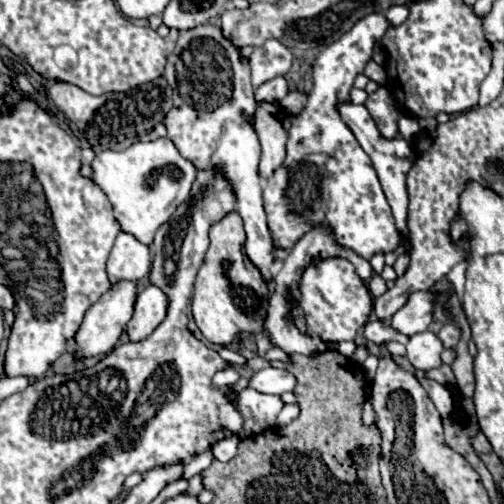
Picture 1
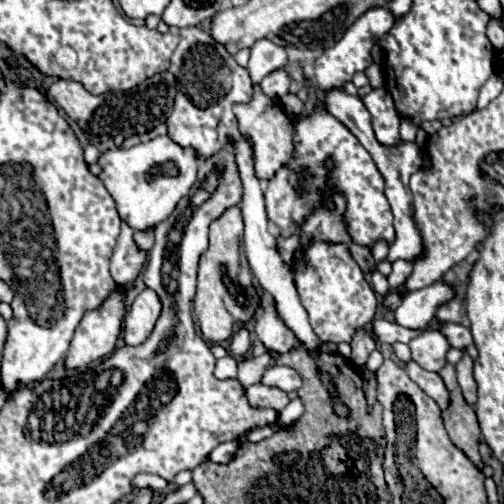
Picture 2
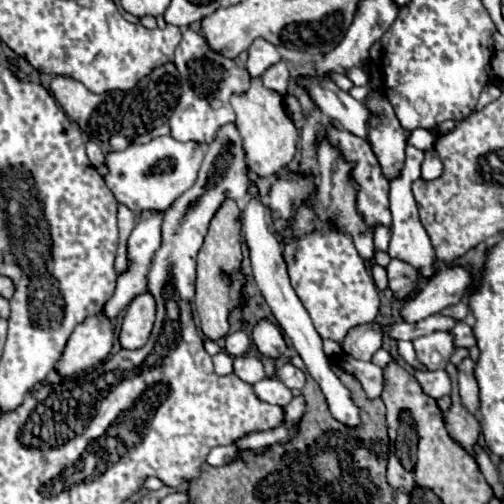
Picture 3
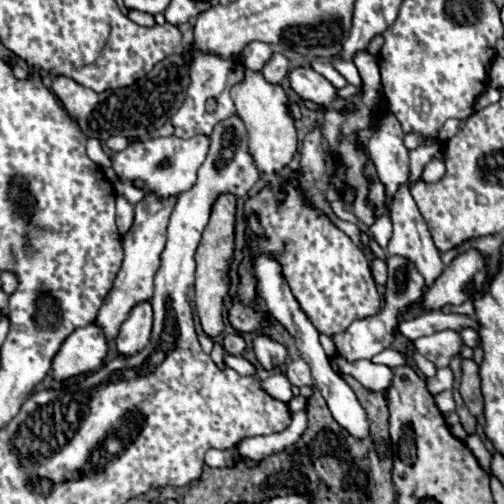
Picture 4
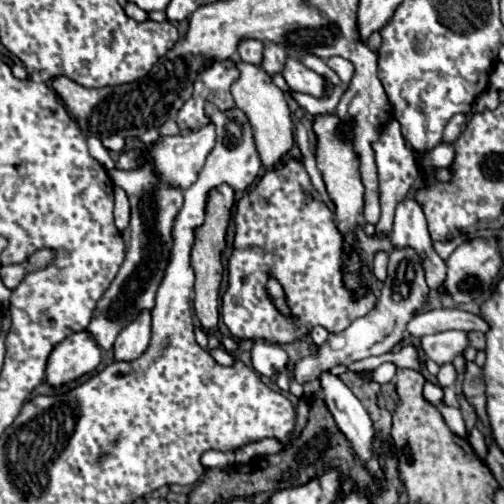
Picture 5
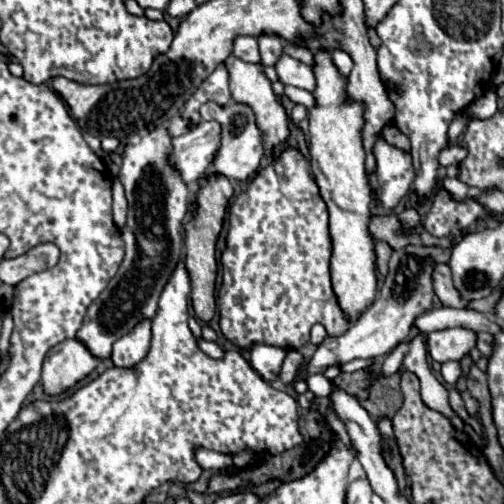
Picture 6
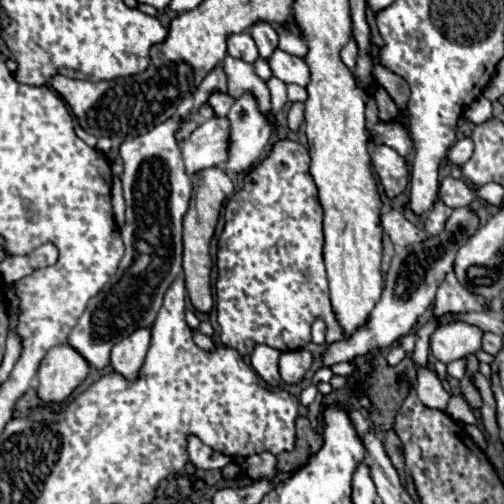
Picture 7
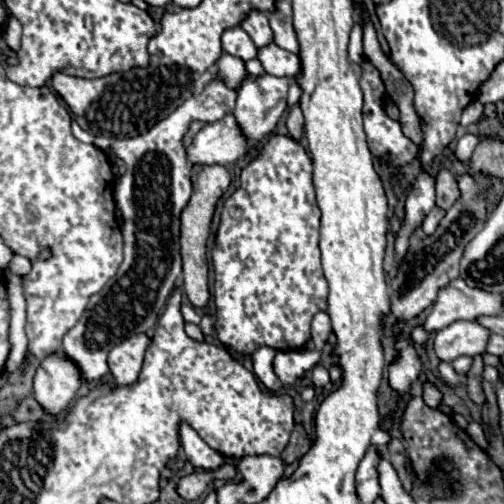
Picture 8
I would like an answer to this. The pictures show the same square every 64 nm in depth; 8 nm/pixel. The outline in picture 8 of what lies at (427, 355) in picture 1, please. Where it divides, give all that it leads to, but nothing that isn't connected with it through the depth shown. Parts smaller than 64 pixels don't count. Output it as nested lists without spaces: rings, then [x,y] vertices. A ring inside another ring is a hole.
[[[456,322],[434,334],[434,350],[442,362],[458,356],[476,356],[486,352],[490,330],[478,322]]]

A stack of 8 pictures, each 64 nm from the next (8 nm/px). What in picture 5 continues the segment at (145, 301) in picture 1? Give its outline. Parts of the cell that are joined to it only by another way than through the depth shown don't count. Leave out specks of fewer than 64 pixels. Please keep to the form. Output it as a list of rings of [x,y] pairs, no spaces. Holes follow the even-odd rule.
[[[140,312],[140,316],[120,332],[114,342],[114,360],[132,362],[140,358],[150,342],[150,312]]]

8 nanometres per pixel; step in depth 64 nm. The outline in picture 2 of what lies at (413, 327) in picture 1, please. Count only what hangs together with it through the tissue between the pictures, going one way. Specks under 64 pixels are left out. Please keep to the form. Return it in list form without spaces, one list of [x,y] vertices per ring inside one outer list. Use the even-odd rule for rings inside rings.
[[[442,280],[408,292],[396,308],[396,322],[406,328],[426,328],[436,316],[438,308],[456,296],[454,288]]]

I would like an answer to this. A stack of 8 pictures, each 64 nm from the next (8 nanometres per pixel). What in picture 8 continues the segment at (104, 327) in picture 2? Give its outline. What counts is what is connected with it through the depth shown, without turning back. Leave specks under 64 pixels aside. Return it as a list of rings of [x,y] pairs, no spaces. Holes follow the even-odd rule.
[[[64,354],[48,356],[34,376],[34,398],[48,414],[60,414],[80,388],[80,370]]]

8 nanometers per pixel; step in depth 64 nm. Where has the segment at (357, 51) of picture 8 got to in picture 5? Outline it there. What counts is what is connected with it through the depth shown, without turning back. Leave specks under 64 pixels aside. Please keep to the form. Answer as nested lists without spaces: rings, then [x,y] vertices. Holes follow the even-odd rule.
[[[332,56],[326,60],[326,64],[340,76],[342,80],[342,86],[348,86],[350,80],[352,80],[352,74],[354,74],[354,66],[350,60],[342,58],[342,56]]]

